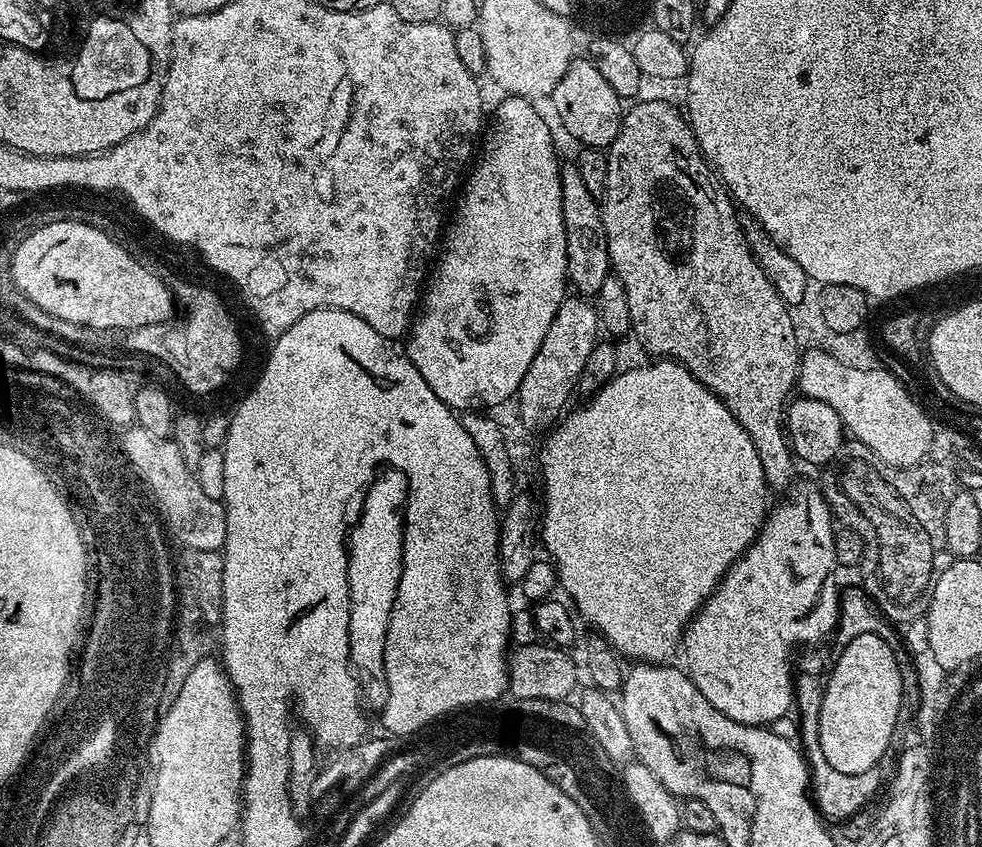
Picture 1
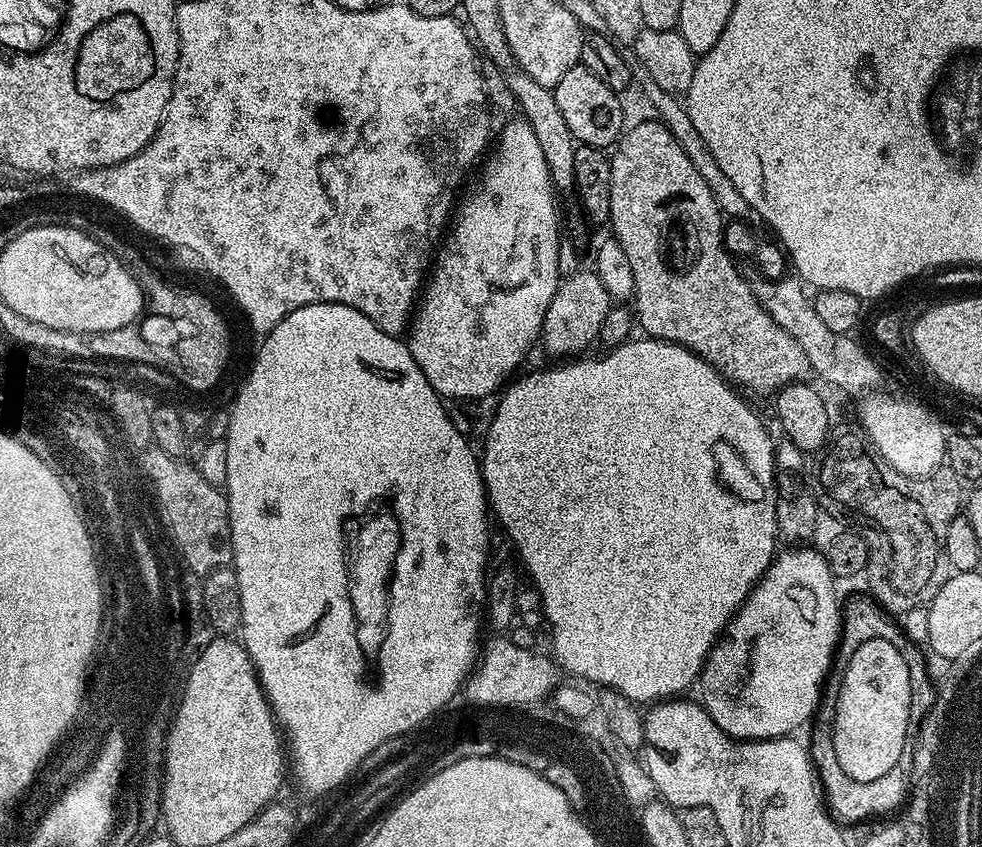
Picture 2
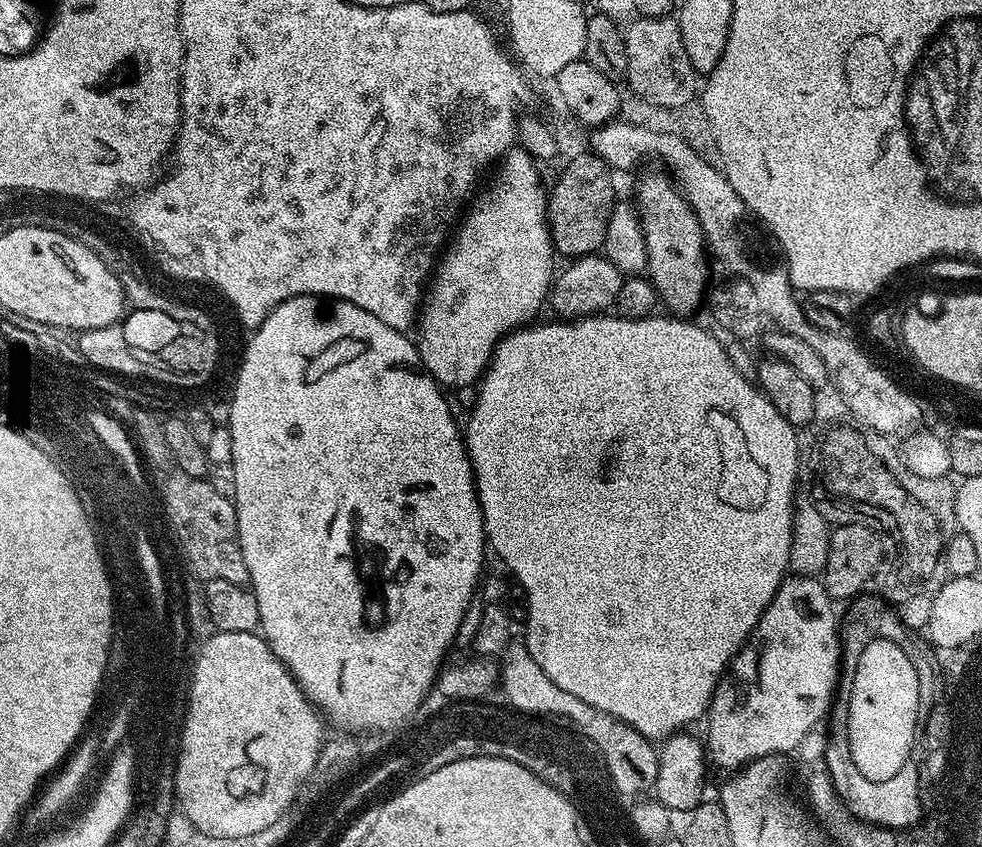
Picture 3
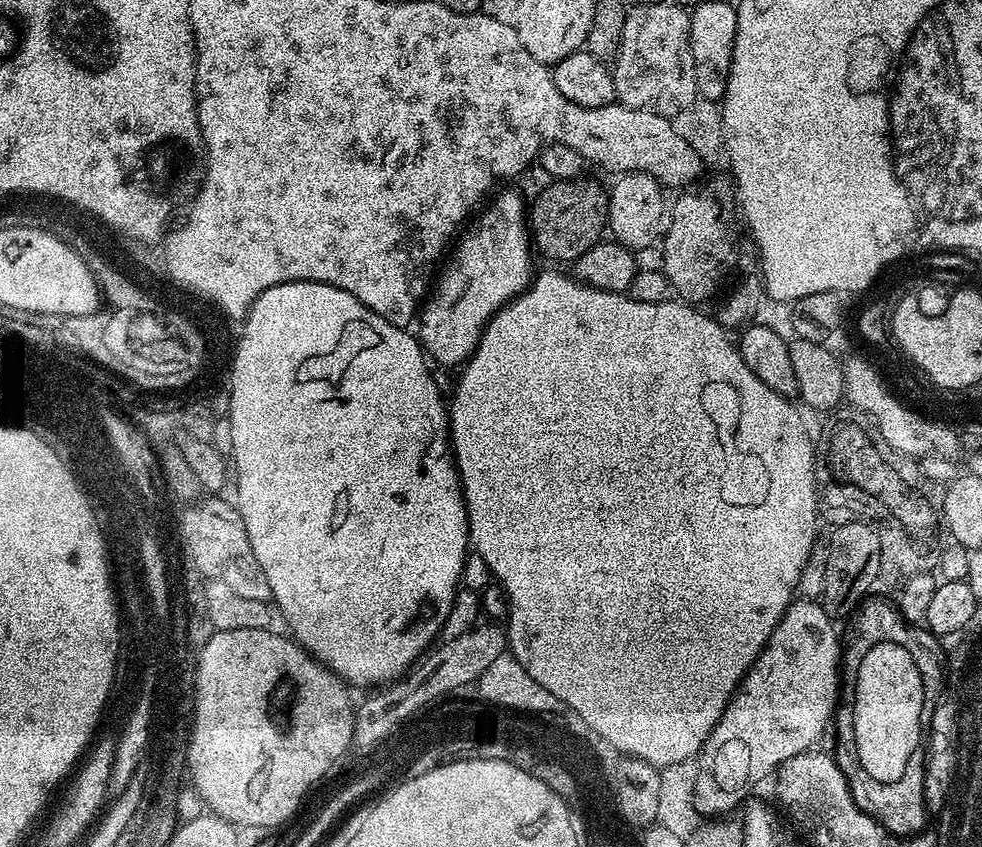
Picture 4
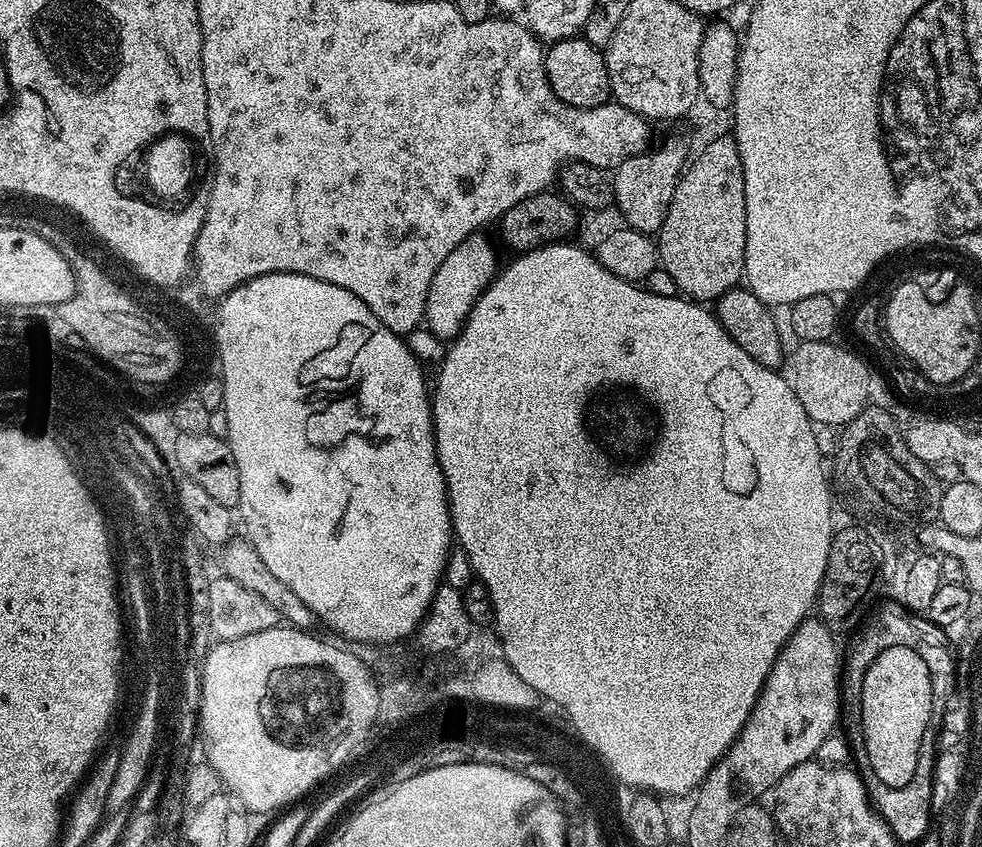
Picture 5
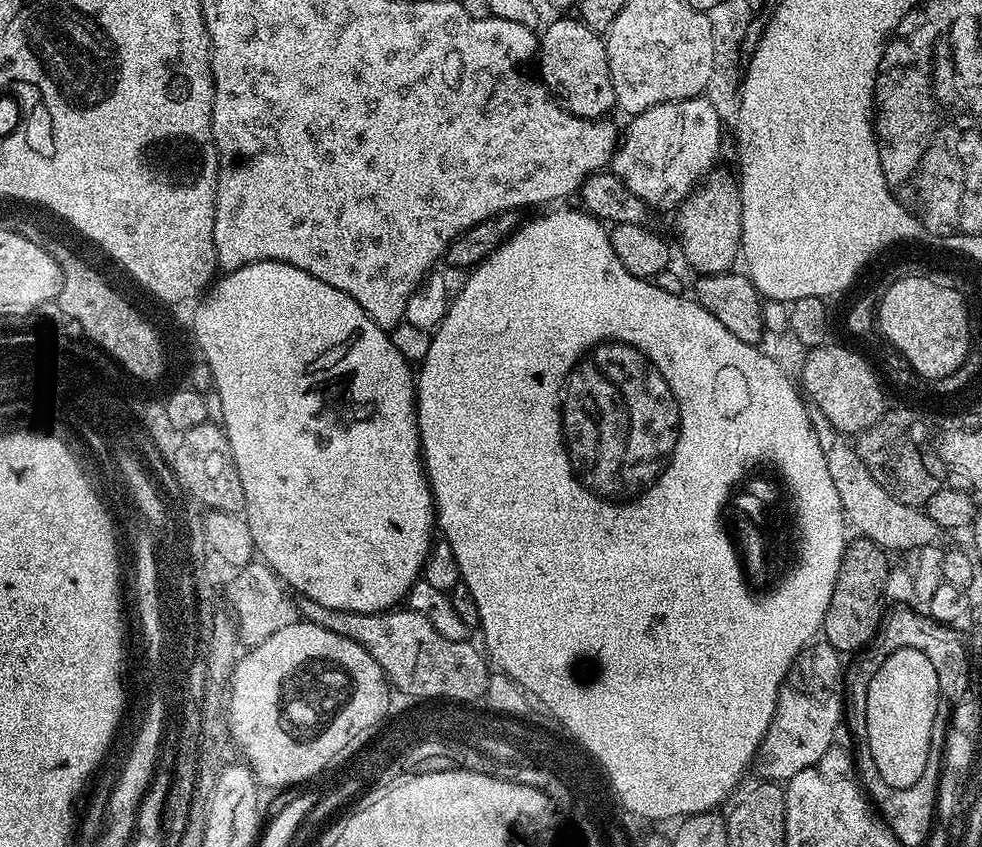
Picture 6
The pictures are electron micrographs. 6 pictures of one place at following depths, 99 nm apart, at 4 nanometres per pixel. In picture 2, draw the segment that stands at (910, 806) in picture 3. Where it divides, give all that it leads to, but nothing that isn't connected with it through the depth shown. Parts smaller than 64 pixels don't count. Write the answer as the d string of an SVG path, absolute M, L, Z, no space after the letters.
M817 712L812 726L813 738L810 747L812 767L818 773L818 784L822 789L826 807L837 821L853 826L871 821L873 818L884 818L895 813L908 800L910 790L905 788L904 780L900 780L900 772L887 772L882 774L882 778L874 778L874 782L865 784L857 784L843 770L832 772L832 776L828 776L828 716L821 716Z

